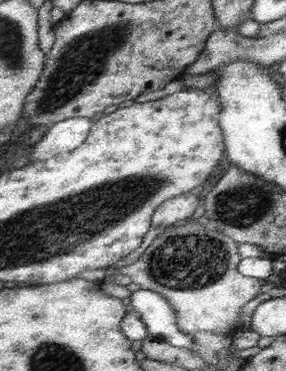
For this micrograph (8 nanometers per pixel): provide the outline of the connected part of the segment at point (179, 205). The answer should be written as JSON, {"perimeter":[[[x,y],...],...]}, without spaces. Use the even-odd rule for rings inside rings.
{"perimeter":[[[183,194],[175,200],[167,201],[167,204],[159,207],[153,217],[152,228],[159,226],[173,226],[185,218],[191,218],[201,206],[201,198],[195,194]]]}

